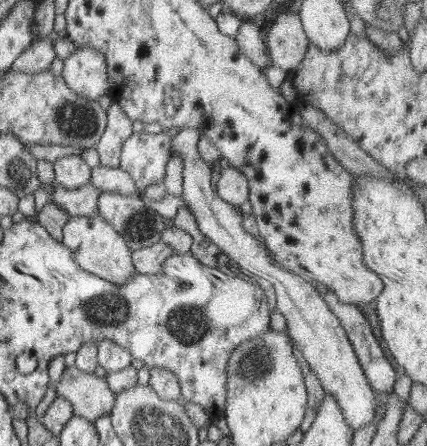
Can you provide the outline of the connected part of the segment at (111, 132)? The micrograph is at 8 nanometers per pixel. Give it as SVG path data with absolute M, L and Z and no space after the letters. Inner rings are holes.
M112 101L111 107L106 111L106 119L107 125L96 149L101 166L117 169L123 145L132 135L133 124L115 101Z

